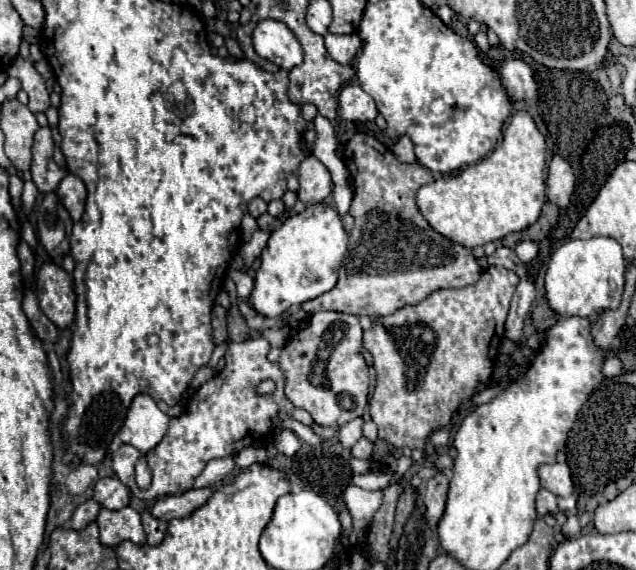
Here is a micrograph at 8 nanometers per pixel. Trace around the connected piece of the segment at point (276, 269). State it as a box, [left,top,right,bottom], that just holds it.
[248,205,348,317]

